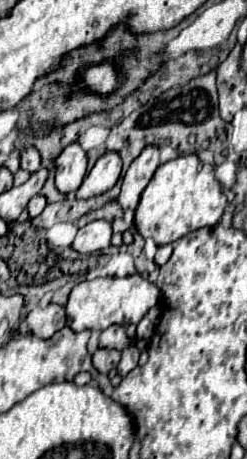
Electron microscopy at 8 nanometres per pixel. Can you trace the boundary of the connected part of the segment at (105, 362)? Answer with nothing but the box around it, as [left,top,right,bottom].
[94,350,120,374]

